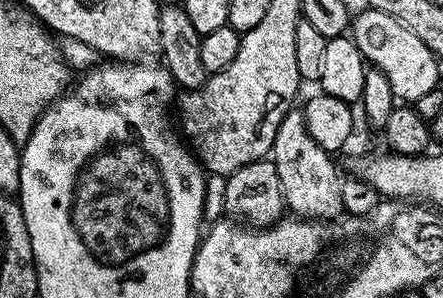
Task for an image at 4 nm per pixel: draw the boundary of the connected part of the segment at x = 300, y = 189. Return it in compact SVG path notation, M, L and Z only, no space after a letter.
M291 109L276 129L272 158L280 177L282 197L287 208L303 219L332 219L343 214L342 179L333 163L331 152L320 149L306 128L306 117L301 110Z

